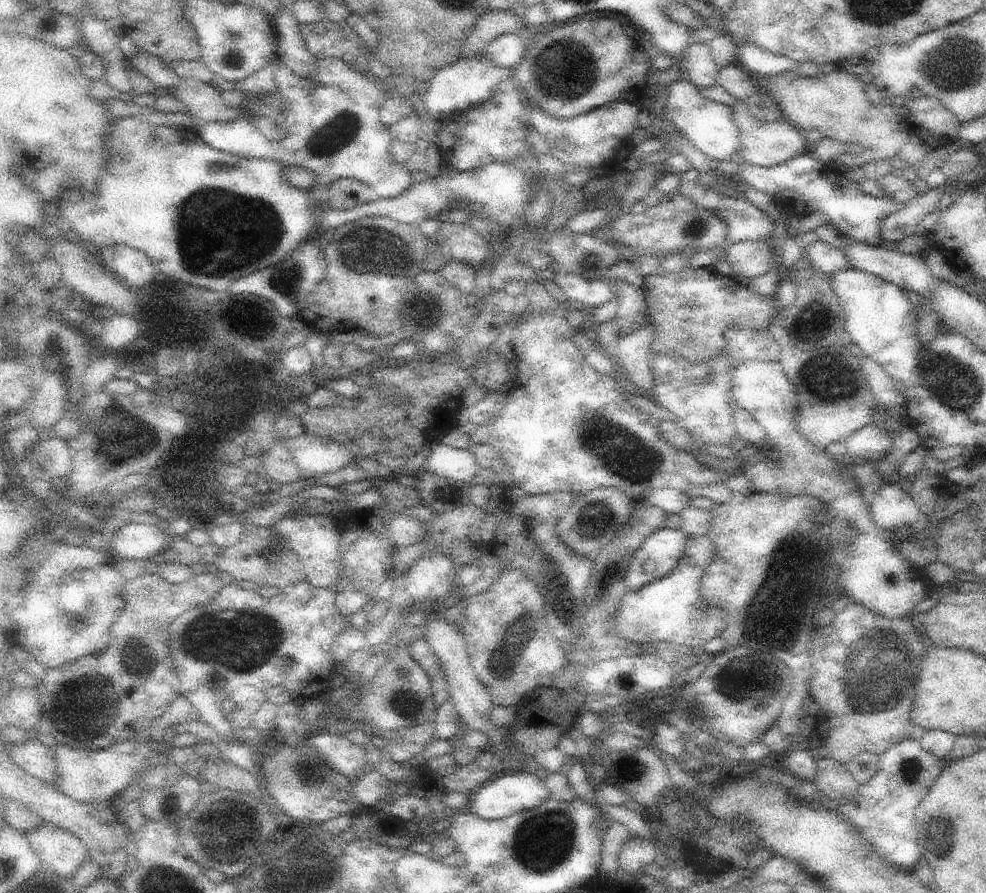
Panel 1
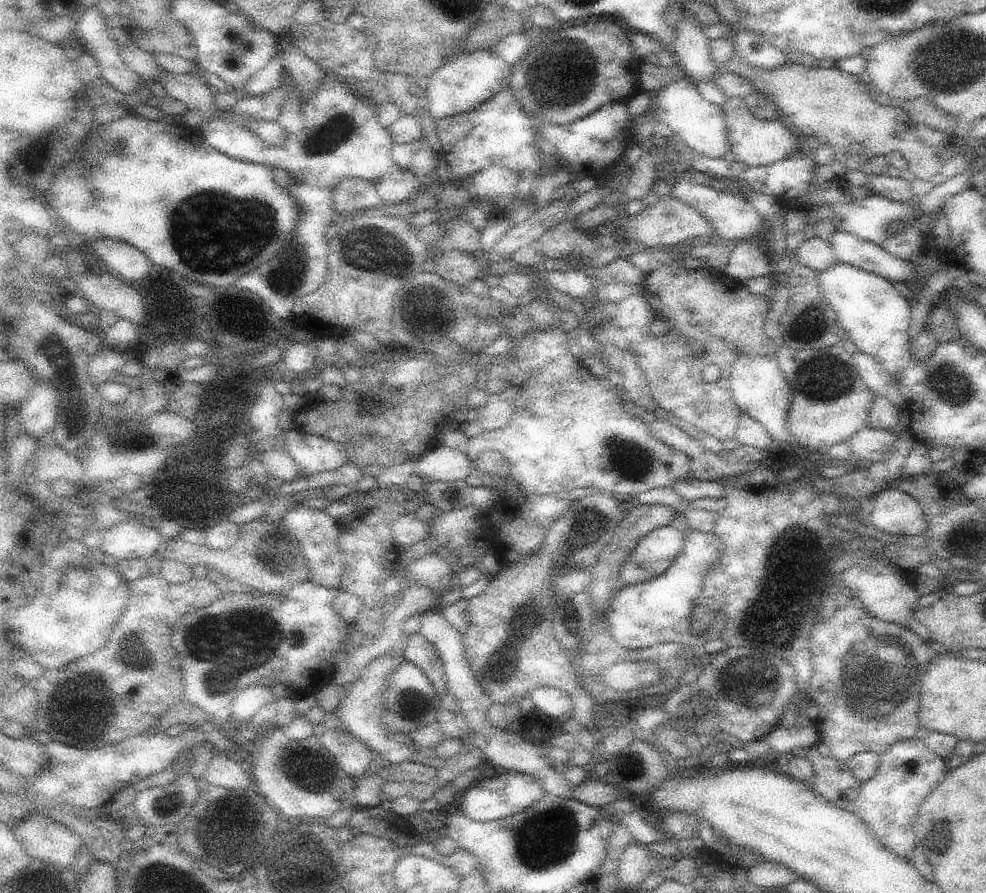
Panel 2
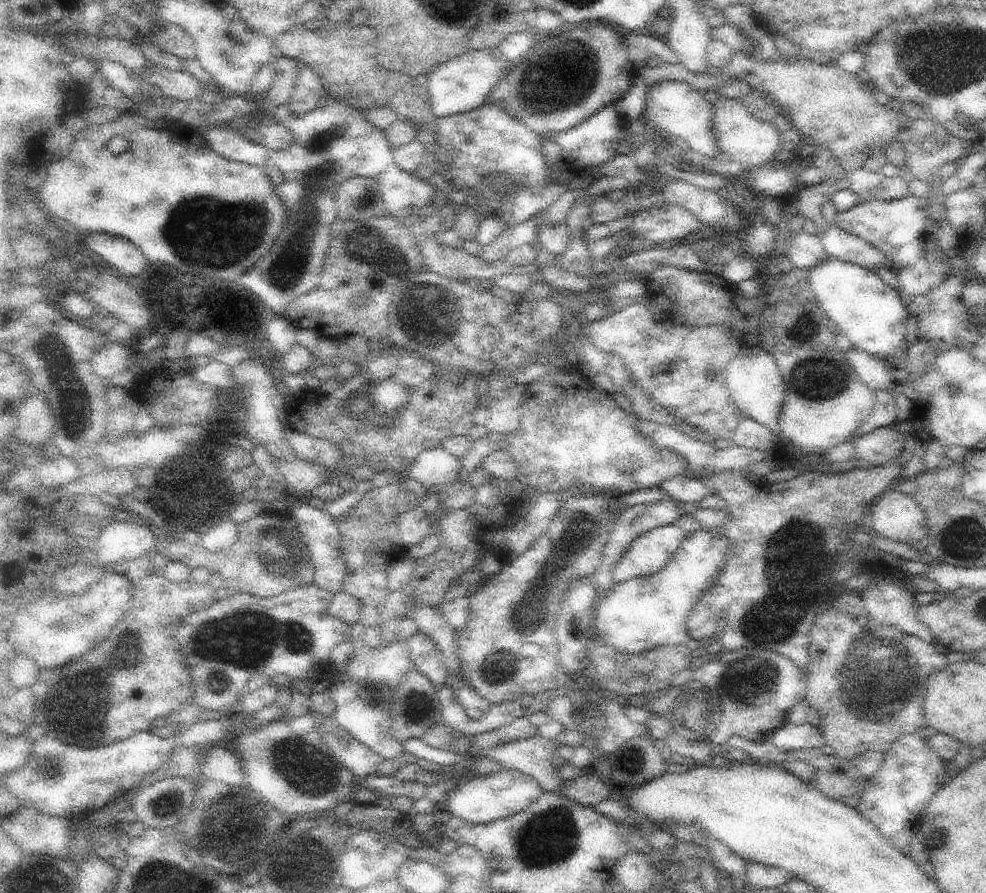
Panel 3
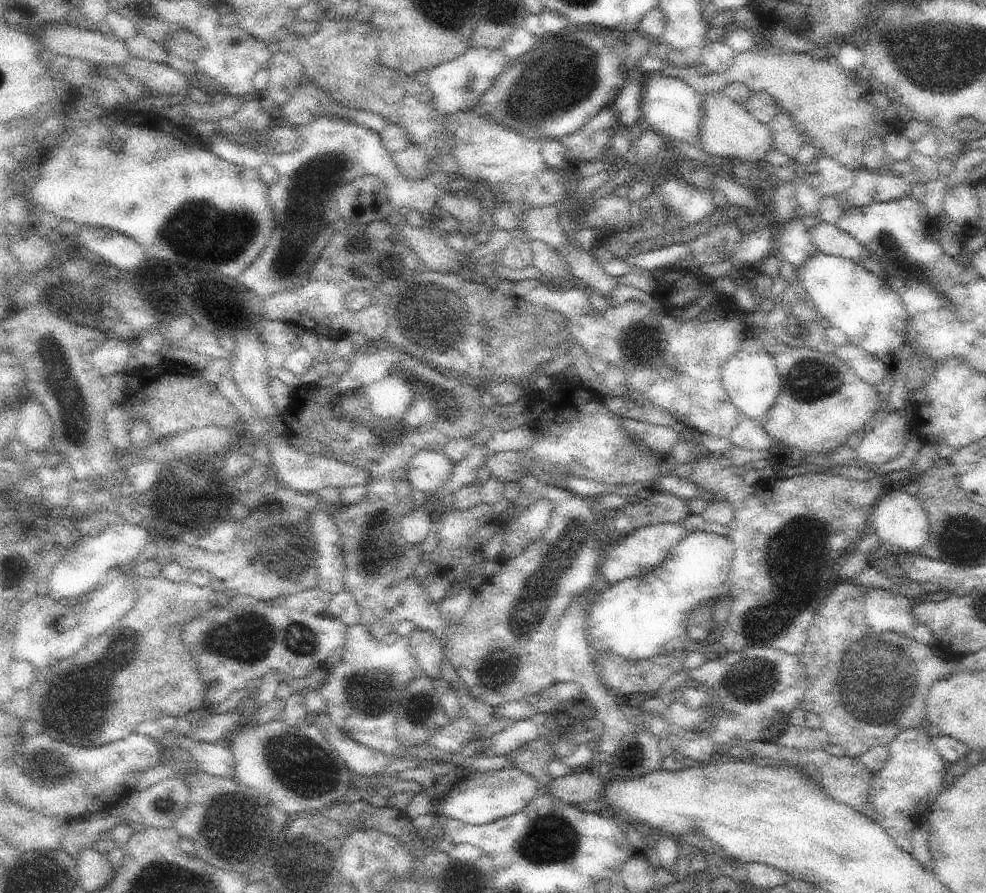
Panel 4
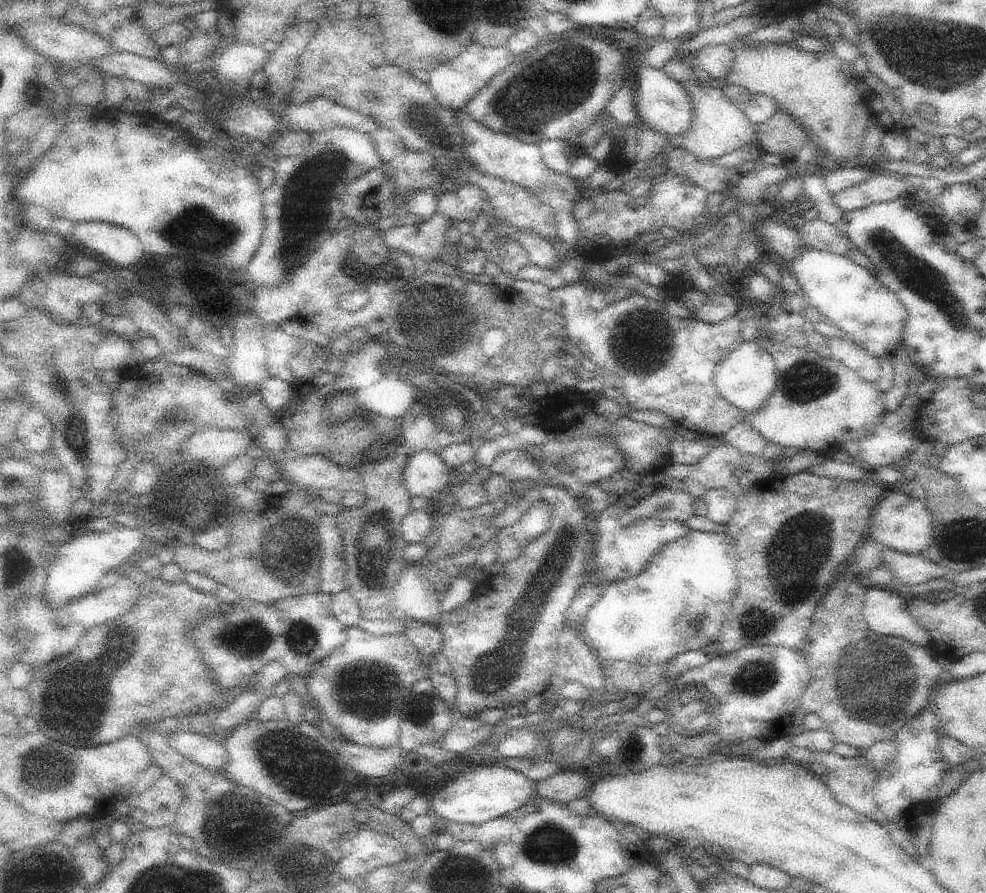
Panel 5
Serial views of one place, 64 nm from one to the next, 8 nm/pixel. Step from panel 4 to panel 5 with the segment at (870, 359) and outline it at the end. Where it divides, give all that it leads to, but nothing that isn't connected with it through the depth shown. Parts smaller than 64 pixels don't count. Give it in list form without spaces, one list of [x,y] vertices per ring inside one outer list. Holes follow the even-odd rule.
[[[849,337],[829,338],[828,340],[832,352],[831,357],[856,371],[862,379],[878,383],[882,376],[882,366],[878,357],[869,354]]]

